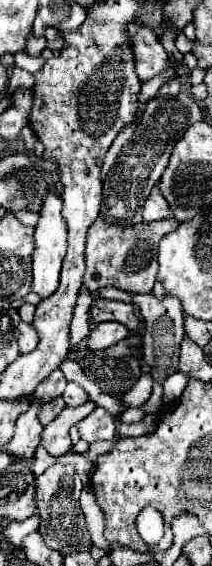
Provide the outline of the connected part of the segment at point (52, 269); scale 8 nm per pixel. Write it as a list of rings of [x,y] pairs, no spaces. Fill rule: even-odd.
[[[53,192],[47,194],[45,204],[39,212],[39,224],[35,228],[35,250],[33,250],[33,284],[31,290],[41,296],[41,300],[49,298],[57,286],[59,286],[59,272],[61,272],[61,262],[65,258],[67,250],[67,226],[61,216],[61,198],[55,196]]]

